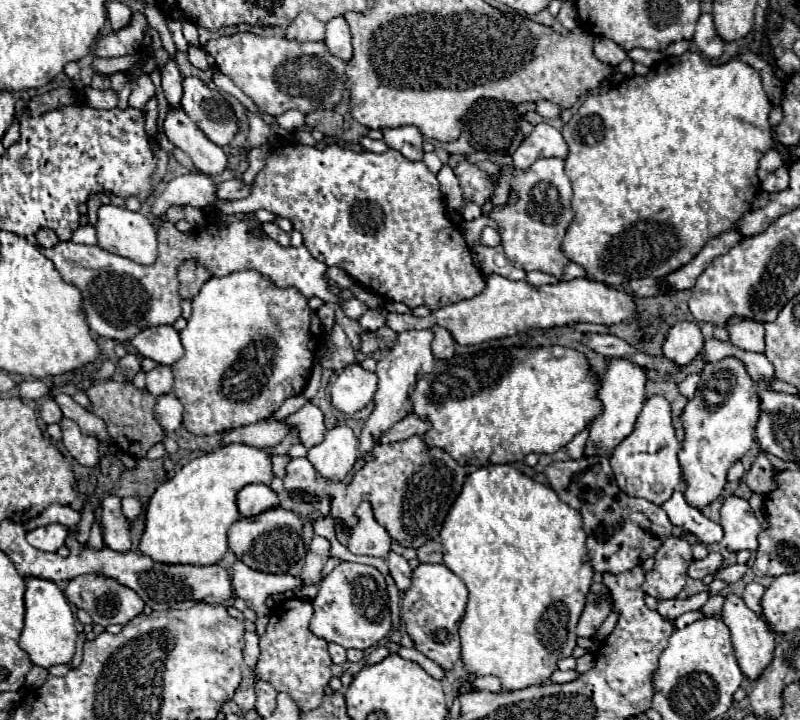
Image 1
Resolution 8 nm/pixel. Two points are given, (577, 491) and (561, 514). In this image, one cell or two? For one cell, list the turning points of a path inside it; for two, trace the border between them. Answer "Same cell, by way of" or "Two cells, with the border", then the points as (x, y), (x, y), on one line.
Two cells, with the border (549, 486), (554, 489), (556, 495), (566, 505), (575, 509), (582, 516), (583, 530), (586, 532), (587, 537), (586, 546)

